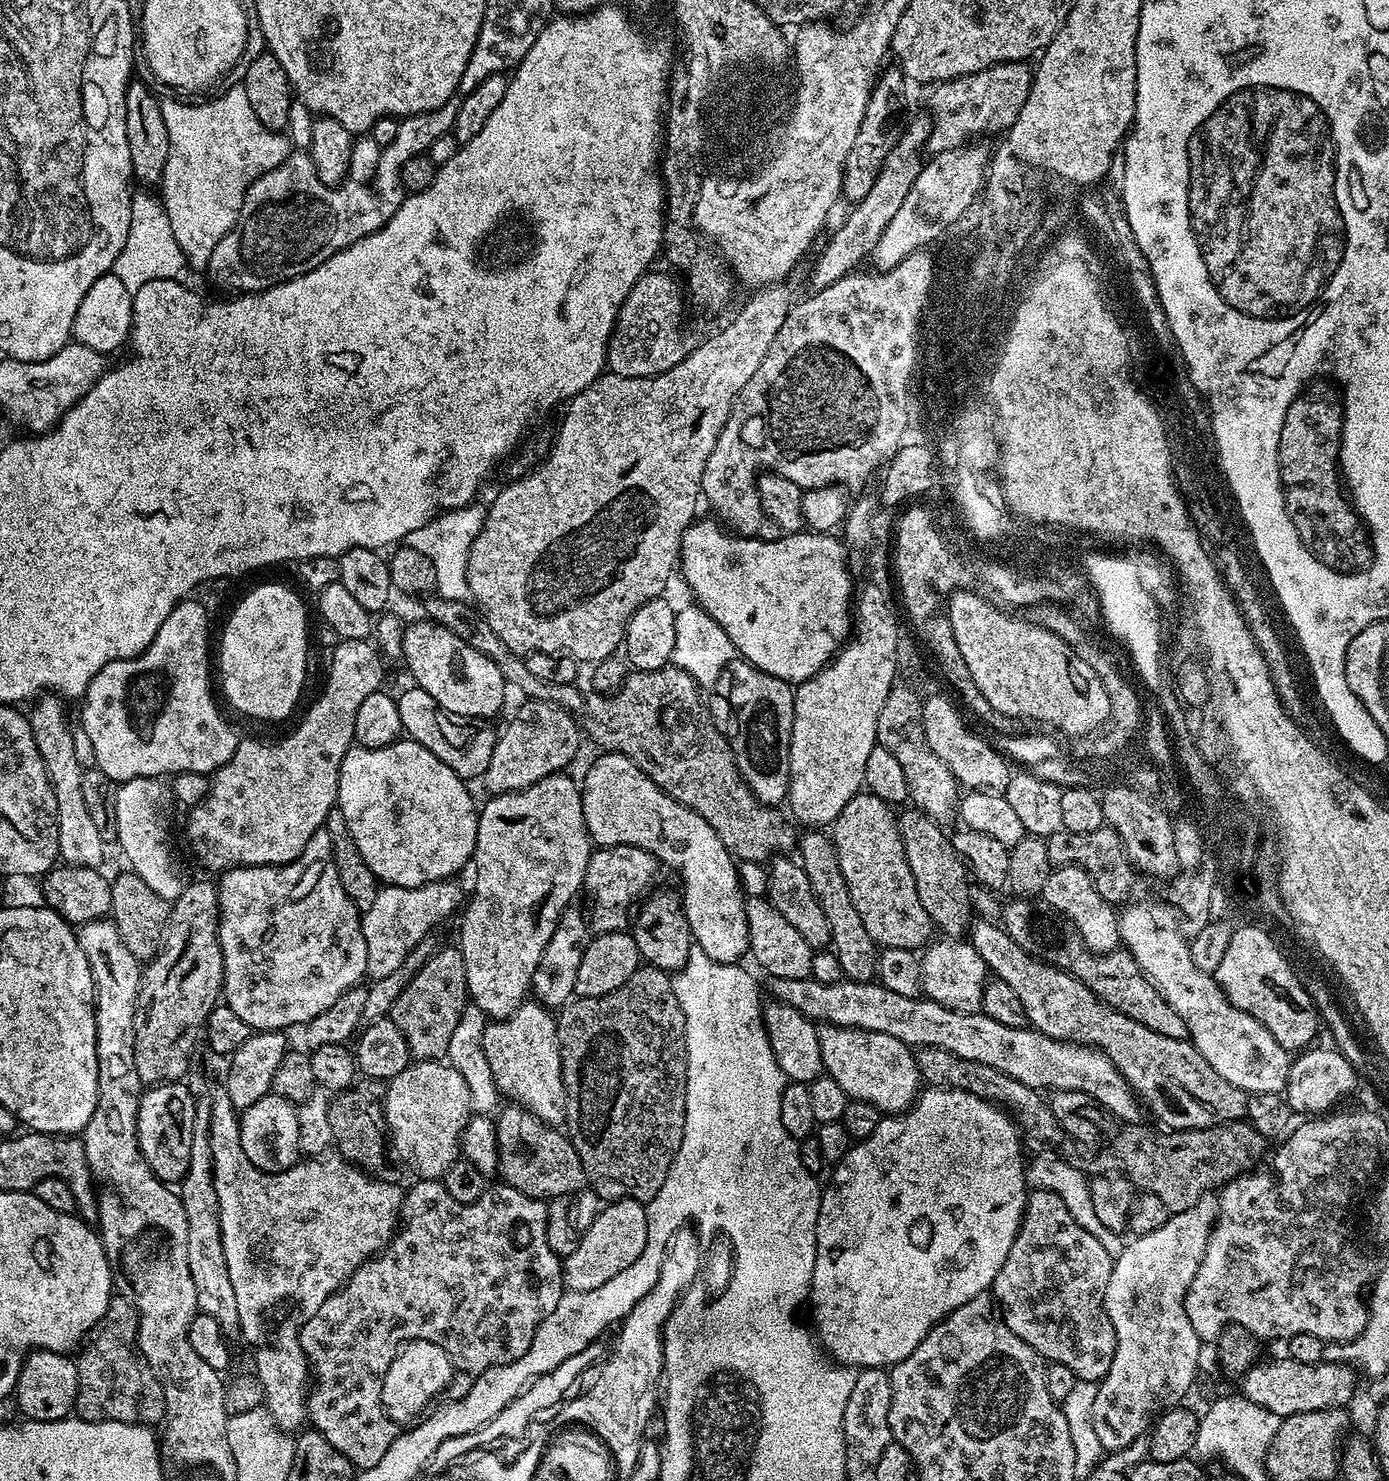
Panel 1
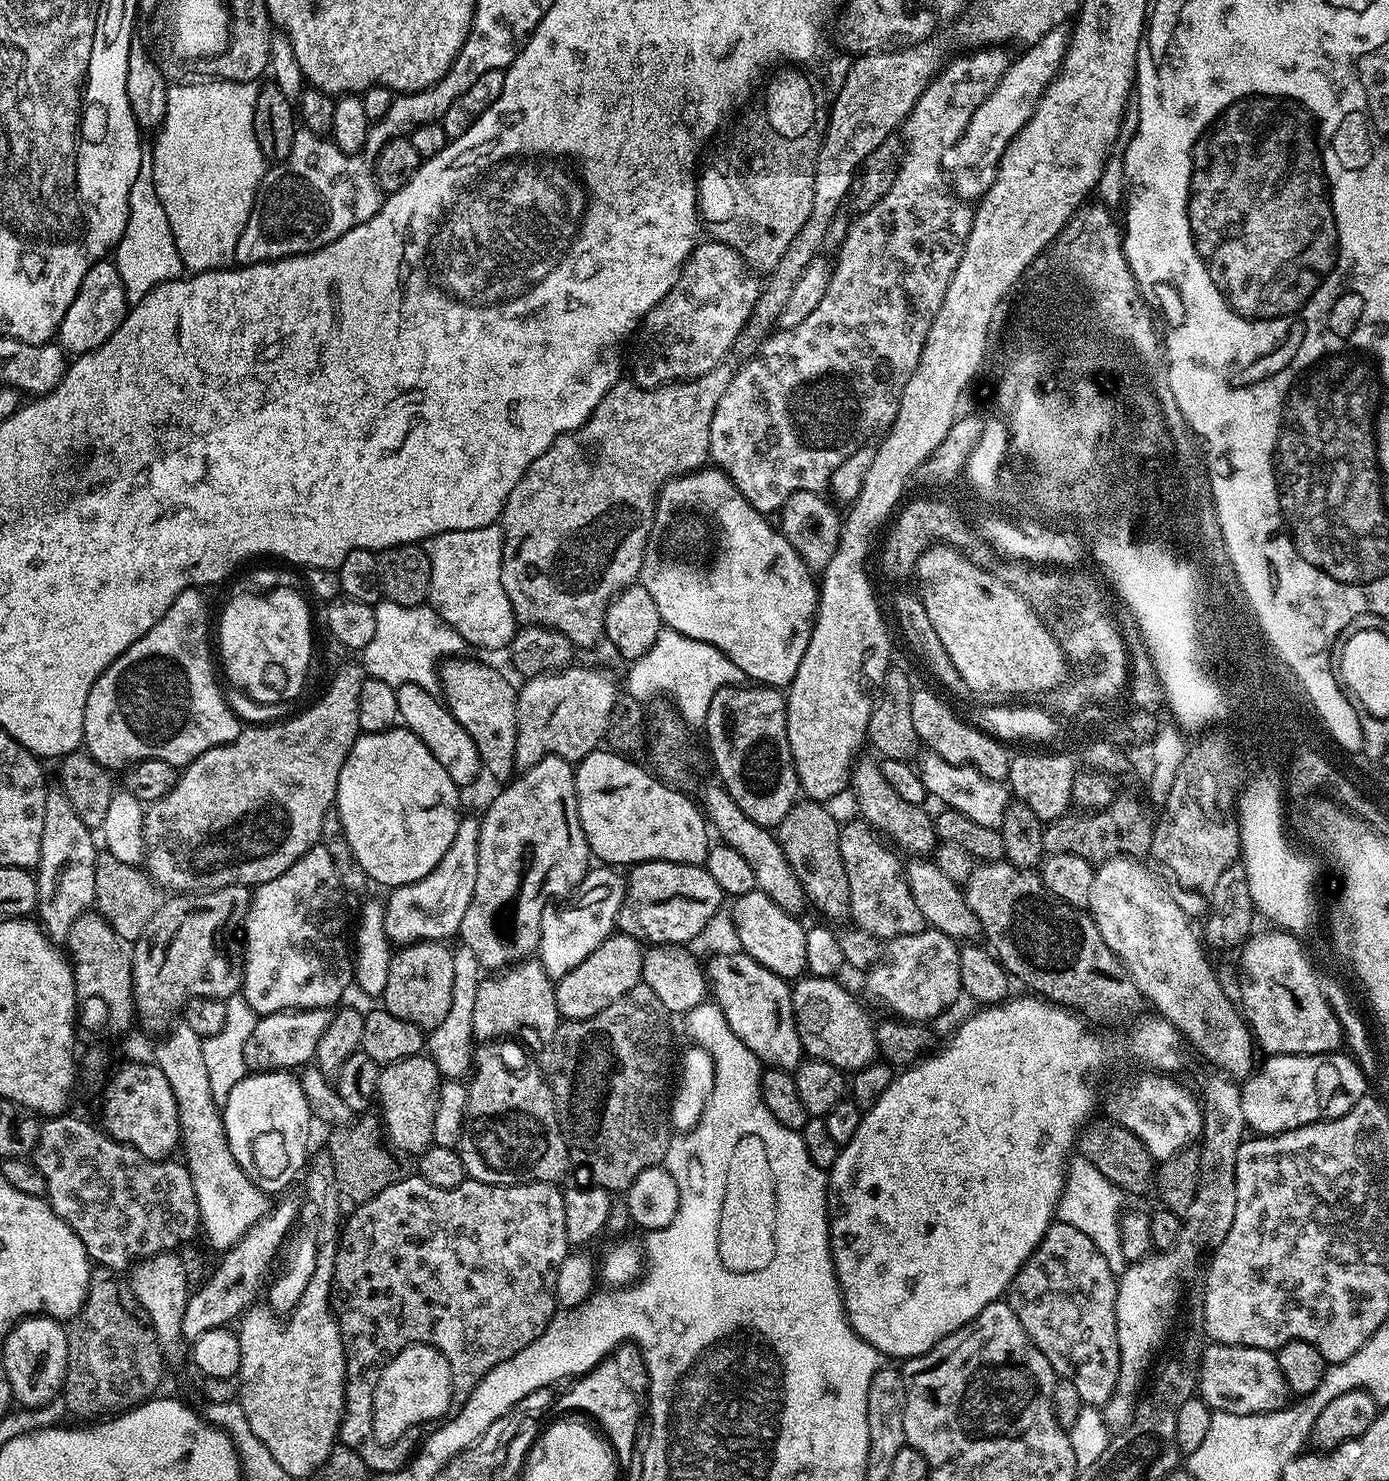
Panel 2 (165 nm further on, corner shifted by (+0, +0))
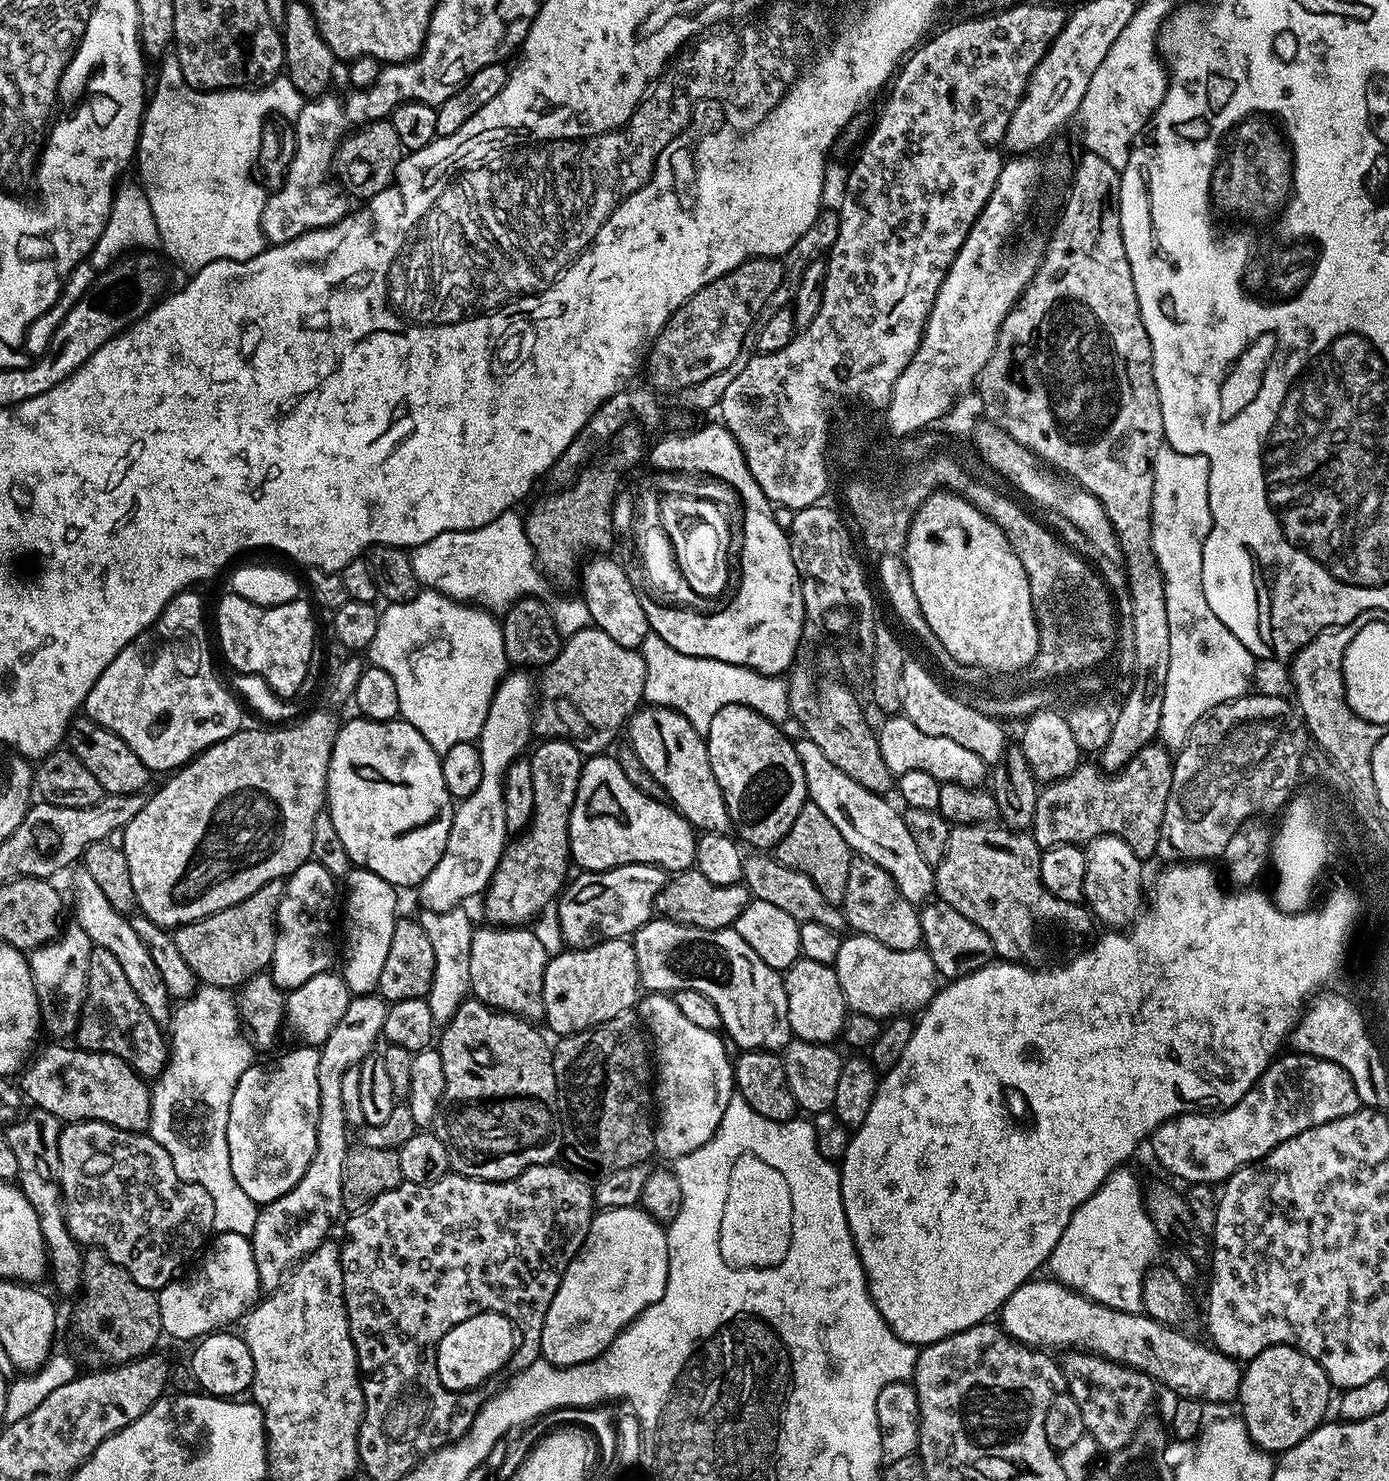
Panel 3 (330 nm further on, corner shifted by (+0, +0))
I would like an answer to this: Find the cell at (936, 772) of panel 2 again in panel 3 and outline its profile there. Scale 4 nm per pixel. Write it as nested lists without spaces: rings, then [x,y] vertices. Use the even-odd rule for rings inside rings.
[[[902,714],[889,715],[884,723],[879,725],[878,739],[882,756],[893,777],[906,774],[906,770],[926,770],[926,774],[934,774],[946,784],[961,784],[967,788],[975,788],[985,783],[990,768],[973,754],[966,746],[953,742],[951,738],[938,738],[934,734],[922,734],[914,722],[910,722]]]

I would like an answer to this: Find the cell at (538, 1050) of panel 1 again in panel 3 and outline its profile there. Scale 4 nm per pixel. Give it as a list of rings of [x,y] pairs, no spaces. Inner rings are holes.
[[[528,926],[477,927],[470,942],[470,992],[475,999],[498,1012],[512,1012],[539,1021],[544,1014],[544,975],[550,953]]]

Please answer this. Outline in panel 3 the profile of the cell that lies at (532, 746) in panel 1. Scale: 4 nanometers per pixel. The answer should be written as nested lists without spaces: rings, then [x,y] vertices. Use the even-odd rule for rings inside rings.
[[[589,626],[578,630],[578,634],[567,637],[563,641],[558,658],[554,658],[554,662],[550,662],[542,672],[544,677],[538,680],[538,707],[534,712],[534,728],[537,733],[541,732],[541,737],[551,738],[554,740],[565,740],[570,742],[581,752],[585,757],[594,756],[603,753],[616,740],[616,735],[621,735],[622,729],[627,725],[633,712],[641,707],[644,700],[644,687],[646,686],[646,662],[639,651],[634,648],[627,648],[626,646],[618,646],[618,642],[614,642],[614,638],[610,638],[610,634],[606,634],[600,628]]]

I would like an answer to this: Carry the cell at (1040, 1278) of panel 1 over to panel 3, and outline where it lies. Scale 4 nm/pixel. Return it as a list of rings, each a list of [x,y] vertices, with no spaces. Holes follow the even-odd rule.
[[[1072,1350],[1065,1356],[1068,1357],[1062,1360],[1062,1371],[1066,1391],[1082,1409],[1082,1419],[1086,1421],[1087,1435],[1091,1436],[1092,1443],[1104,1454],[1111,1454],[1129,1444],[1132,1435],[1151,1413],[1148,1411],[1152,1408],[1152,1395],[1157,1388],[1152,1377],[1083,1350]]]

